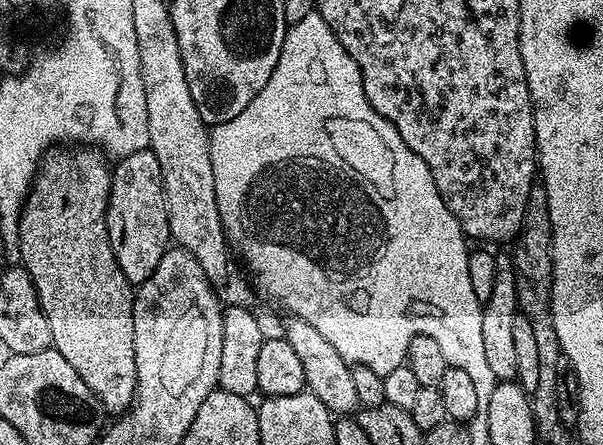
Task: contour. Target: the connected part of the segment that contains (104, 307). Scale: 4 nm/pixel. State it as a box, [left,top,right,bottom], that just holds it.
[16,145,138,413]

